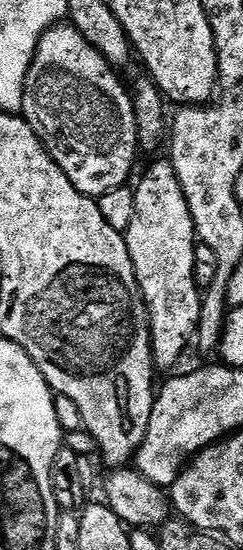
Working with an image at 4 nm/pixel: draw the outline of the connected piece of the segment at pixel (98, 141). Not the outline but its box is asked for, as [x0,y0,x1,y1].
[21,23,139,198]

